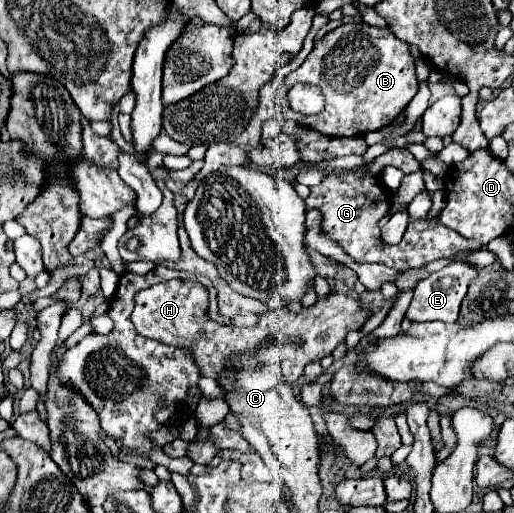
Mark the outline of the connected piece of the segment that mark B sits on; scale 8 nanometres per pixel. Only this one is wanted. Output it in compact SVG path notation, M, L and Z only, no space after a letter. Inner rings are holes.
M351 23L341 25L333 31L329 31L323 39L319 39L313 47L313 51L307 55L307 59L291 71L285 79L287 87L293 87L295 83L309 83L321 87L325 95L325 109L317 115L303 115L291 109L287 101L281 101L281 111L285 119L295 119L297 123L319 131L321 135L337 135L337 137L353 137L363 135L369 131L377 131L385 125L389 125L413 99L417 93L417 75L414 59L405 41L399 41L389 29L371 27L367 23Z

